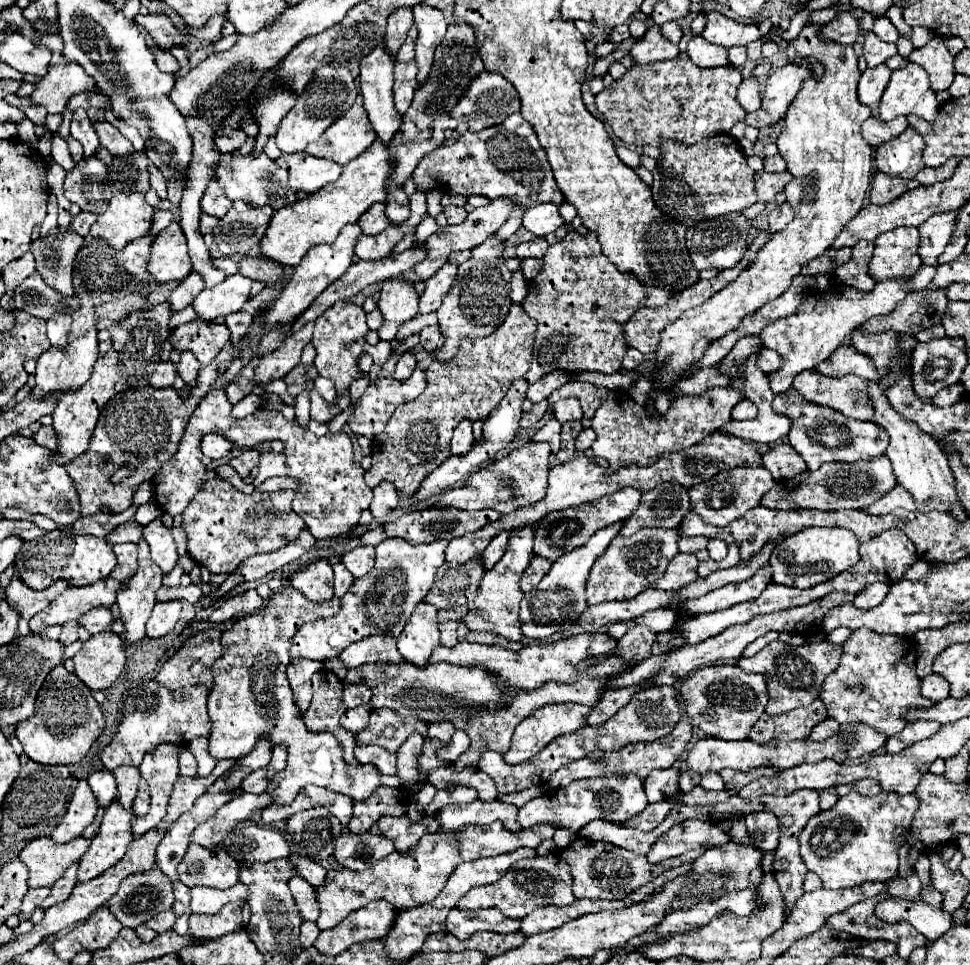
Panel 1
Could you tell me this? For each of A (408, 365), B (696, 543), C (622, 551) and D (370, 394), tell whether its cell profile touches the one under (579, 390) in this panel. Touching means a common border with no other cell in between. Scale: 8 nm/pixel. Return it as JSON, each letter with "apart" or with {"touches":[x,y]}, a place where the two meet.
{"A":"apart","B":"apart","C":"apart","D":"apart"}

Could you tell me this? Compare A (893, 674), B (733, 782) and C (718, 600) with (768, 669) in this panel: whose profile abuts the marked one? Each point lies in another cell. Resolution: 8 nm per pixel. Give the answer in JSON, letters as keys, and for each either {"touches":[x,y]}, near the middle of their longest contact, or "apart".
{"A":{"touches":[832,671]},"B":"apart","C":"apart"}

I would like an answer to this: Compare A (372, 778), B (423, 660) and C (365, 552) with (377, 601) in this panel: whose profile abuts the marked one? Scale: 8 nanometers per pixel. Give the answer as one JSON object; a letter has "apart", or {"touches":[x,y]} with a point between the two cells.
{"A":{"touches":[311,621]},"B":{"touches":[409,619]},"C":{"touches":[371,568]}}

